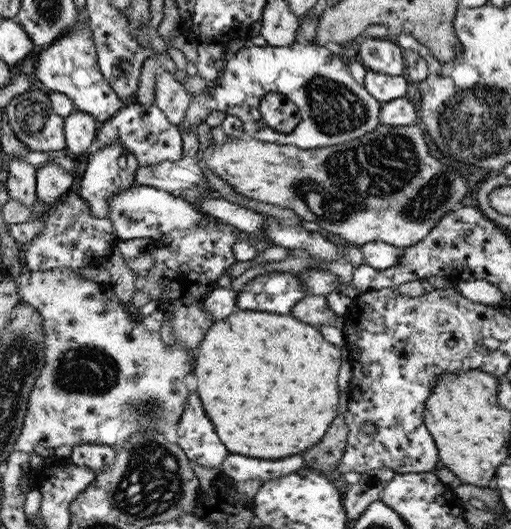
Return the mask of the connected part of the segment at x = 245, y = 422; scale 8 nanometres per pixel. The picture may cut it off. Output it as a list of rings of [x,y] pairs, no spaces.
[[[237,310],[221,320],[215,320],[211,328],[205,332],[203,340],[199,343],[196,354],[196,366],[194,368],[195,376],[197,376],[197,395],[203,402],[203,408],[207,412],[207,416],[211,418],[211,422],[217,428],[217,434],[221,438],[221,442],[227,446],[229,453],[242,454],[255,458],[265,458],[265,460],[279,460],[291,454],[299,454],[307,448],[311,448],[313,444],[317,444],[327,428],[331,426],[333,418],[337,416],[337,402],[339,402],[339,386],[337,386],[337,374],[341,368],[341,348],[329,343],[323,337],[321,329],[310,324],[305,324],[297,317],[289,315],[280,315],[270,312]]]

